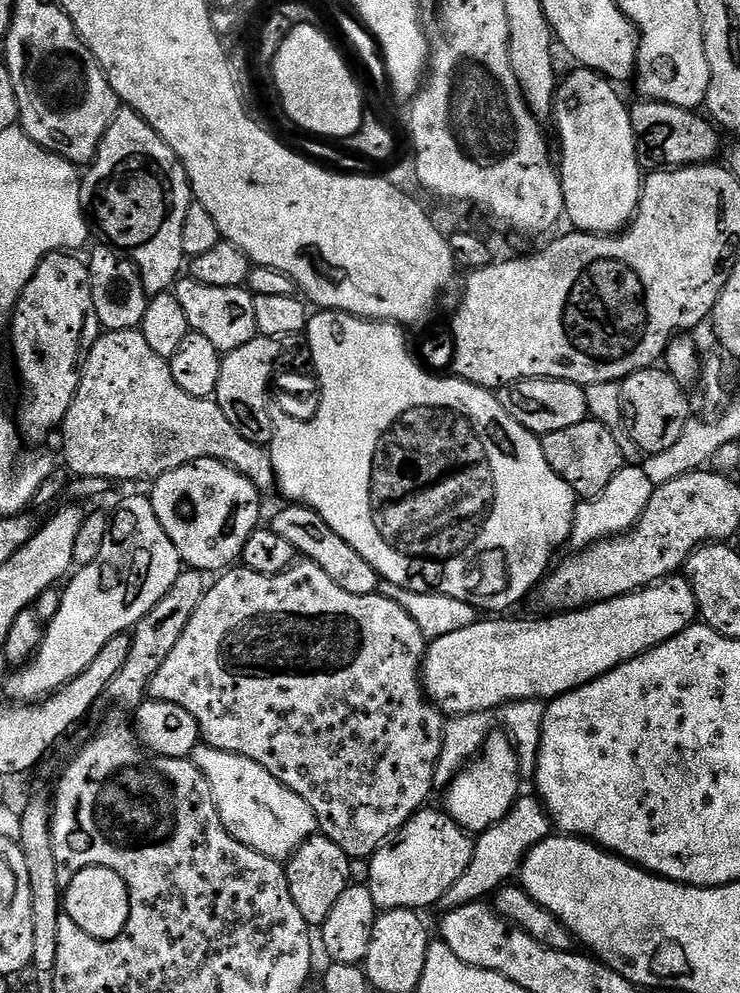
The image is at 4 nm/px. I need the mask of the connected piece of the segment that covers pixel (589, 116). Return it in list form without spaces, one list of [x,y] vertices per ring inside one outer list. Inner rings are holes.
[[[583,66],[556,85],[554,121],[560,131],[558,171],[564,195],[564,216],[577,232],[619,234],[632,222],[640,201],[642,165],[636,157],[636,135],[630,122],[630,108],[615,92],[613,81]]]

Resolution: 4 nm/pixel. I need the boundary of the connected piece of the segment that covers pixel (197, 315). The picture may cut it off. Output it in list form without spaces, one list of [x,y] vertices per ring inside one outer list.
[[[181,278],[176,281],[174,291],[186,314],[189,329],[202,334],[202,338],[207,338],[221,354],[238,350],[238,346],[246,346],[246,342],[257,336],[254,322],[256,296],[247,287],[202,286],[197,280]]]

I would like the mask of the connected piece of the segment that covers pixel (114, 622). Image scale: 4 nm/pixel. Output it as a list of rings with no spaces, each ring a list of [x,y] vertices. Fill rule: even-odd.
[[[144,495],[128,496],[125,500],[118,501],[116,509],[110,512],[106,542],[102,542],[102,554],[98,554],[94,562],[83,565],[67,581],[68,589],[60,592],[58,614],[47,621],[40,649],[27,664],[13,671],[16,673],[4,684],[4,692],[8,695],[5,697],[12,702],[35,702],[52,695],[74,678],[78,678],[78,674],[82,674],[82,670],[86,670],[86,666],[90,666],[90,662],[98,658],[102,646],[106,646],[110,638],[125,635],[135,628],[138,621],[163,598],[166,590],[174,586],[181,571],[182,561],[178,550],[174,542],[170,542],[166,530],[162,530],[162,522],[158,522],[158,514],[154,514],[151,499]]]

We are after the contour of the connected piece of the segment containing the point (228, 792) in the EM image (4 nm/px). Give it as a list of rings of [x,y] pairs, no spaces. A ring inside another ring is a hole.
[[[203,742],[197,744],[190,757],[192,764],[210,782],[214,802],[226,830],[247,848],[272,860],[287,861],[296,847],[317,835],[314,810],[294,790],[282,786],[270,770],[258,766],[245,756],[214,750]]]

